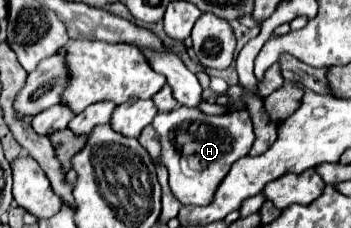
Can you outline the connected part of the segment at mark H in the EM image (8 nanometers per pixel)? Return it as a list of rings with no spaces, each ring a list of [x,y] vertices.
[[[176,107],[170,113],[158,113],[152,125],[160,135],[160,161],[168,169],[170,189],[182,205],[210,205],[232,163],[248,155],[254,143],[252,119],[246,109],[210,117],[194,107]]]

